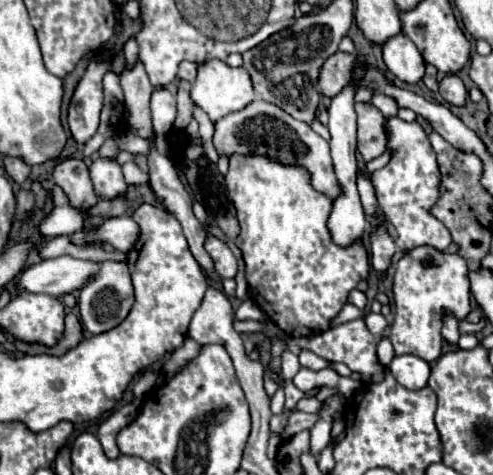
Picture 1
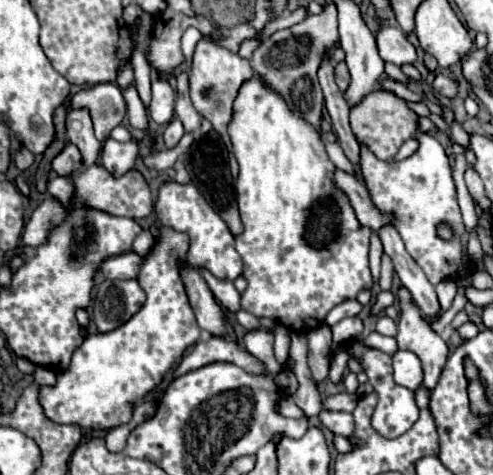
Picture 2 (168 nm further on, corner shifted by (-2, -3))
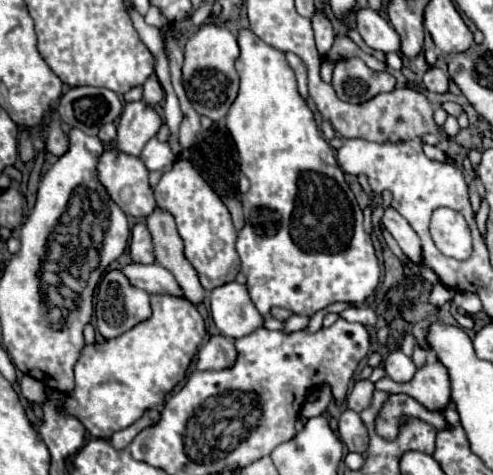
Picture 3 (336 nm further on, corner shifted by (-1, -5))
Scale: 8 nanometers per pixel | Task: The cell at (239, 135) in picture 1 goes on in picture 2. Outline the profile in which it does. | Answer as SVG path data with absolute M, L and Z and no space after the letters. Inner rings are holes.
M336 169L332 181L350 199L350 205L352 205L352 209L354 209L354 213L362 225L370 227L372 231L378 231L378 227L382 227L382 223L392 221L390 215L386 215L374 207L367 188L363 183L354 179L350 173Z

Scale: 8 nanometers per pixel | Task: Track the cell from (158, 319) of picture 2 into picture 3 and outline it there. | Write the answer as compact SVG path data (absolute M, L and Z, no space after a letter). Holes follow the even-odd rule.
M151 295L151 305L153 315L147 321L135 325L121 337L109 339L105 343L87 345L75 365L75 391L65 399L63 413L75 415L93 437L111 439L115 431L121 431L135 423L147 409L161 405L165 401L165 395L173 391L173 387L185 377L187 367L195 357L203 335L207 333L203 317L193 303L177 297Z

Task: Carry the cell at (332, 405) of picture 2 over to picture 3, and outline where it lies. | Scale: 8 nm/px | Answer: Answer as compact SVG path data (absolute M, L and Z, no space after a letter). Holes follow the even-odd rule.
M363 379L363 381L357 381L353 391L347 395L347 401L345 405L357 413L361 413L363 409L367 409L371 405L371 399L373 399L373 391L375 391L375 385L369 381L369 379Z

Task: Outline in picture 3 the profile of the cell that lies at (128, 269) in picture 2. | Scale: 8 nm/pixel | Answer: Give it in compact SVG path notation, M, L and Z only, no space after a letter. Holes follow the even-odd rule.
M129 263L123 267L123 273L129 277L133 285L139 289L145 289L149 295L171 295L171 297L185 297L183 289L179 287L177 279L171 271L165 267L153 263L153 265L133 265Z

